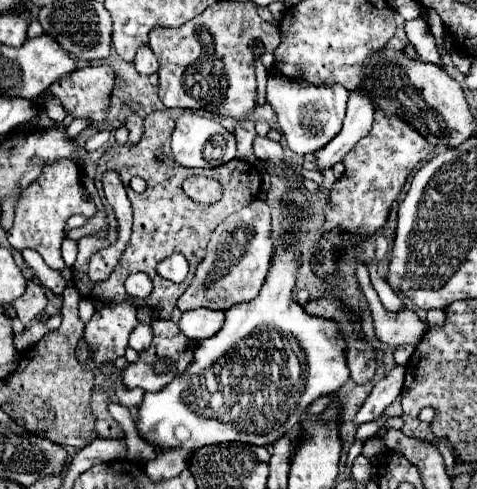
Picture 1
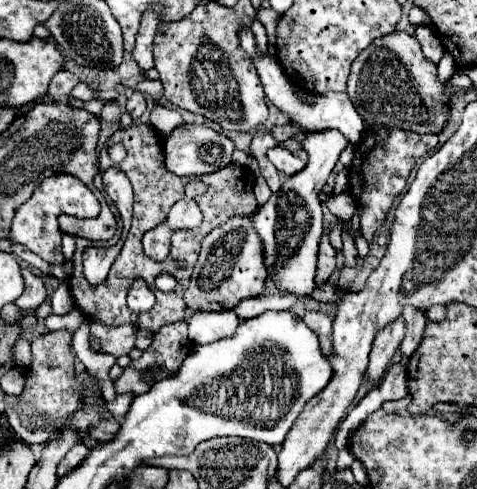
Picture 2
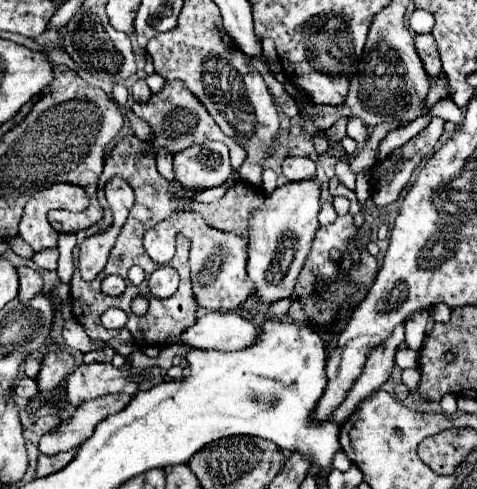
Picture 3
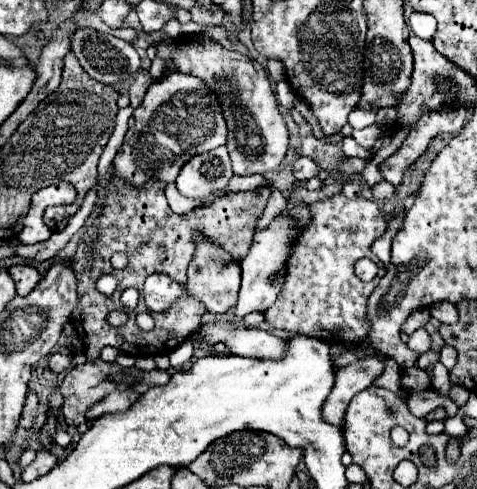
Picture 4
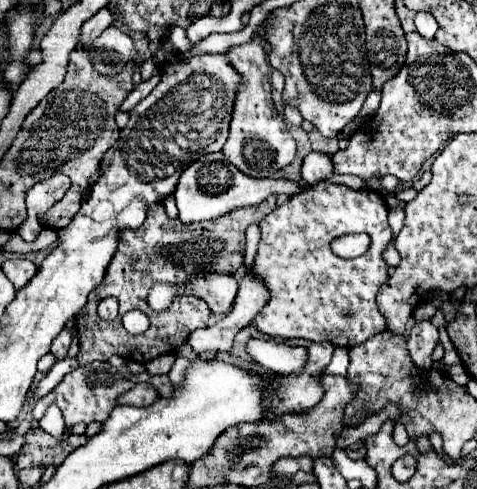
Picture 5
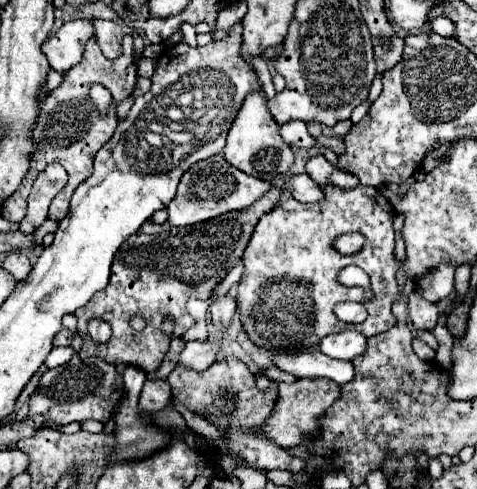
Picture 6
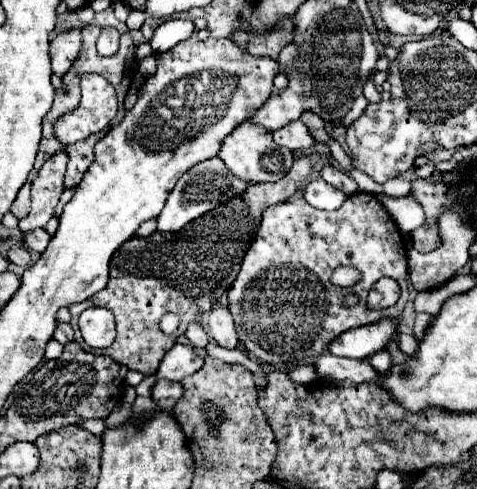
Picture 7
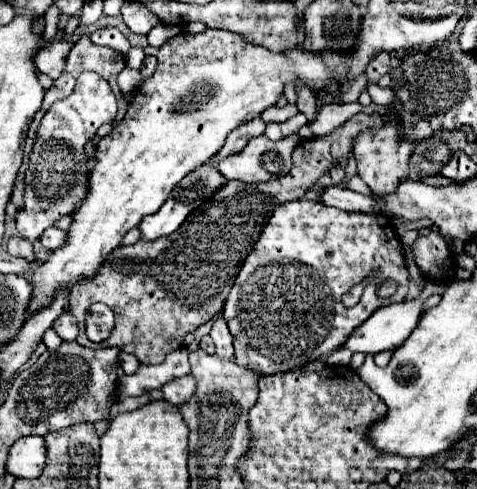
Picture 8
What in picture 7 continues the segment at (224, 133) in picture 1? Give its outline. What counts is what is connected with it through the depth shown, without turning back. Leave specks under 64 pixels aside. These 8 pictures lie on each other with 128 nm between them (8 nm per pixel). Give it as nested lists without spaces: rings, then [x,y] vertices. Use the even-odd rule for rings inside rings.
[[[220,158],[204,160],[204,164],[196,164],[196,168],[192,168],[192,172],[186,172],[178,180],[176,188],[168,196],[168,204],[164,206],[164,212],[160,212],[160,216],[158,216],[158,230],[160,232],[178,232],[188,222],[200,218],[202,214],[210,212],[218,204],[224,204],[224,202],[232,200],[234,196],[240,196],[246,188],[248,188],[248,182],[232,176],[232,172],[226,168],[226,164]],[[318,178],[318,180],[310,180],[304,186],[304,200],[310,206],[320,208],[320,210],[338,210],[342,206],[342,202],[346,200],[346,194]]]

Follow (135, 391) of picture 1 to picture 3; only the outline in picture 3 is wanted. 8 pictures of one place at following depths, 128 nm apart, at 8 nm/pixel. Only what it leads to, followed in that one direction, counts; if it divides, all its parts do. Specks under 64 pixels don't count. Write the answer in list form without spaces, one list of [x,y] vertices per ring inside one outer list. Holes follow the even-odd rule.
[[[108,394],[96,400],[86,400],[76,408],[76,412],[72,412],[72,420],[62,420],[56,432],[40,438],[40,452],[44,456],[54,456],[58,452],[78,448],[102,420],[120,412],[130,398],[132,396],[128,394]]]

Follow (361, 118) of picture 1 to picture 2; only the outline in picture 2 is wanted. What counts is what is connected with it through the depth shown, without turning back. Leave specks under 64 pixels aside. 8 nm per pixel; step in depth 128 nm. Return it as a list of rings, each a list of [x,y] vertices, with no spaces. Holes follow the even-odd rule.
[[[324,130],[308,134],[304,138],[304,150],[308,152],[308,164],[298,174],[290,176],[278,192],[252,216],[256,232],[264,240],[264,262],[268,272],[278,276],[274,282],[282,292],[296,294],[300,298],[312,294],[316,288],[316,260],[318,260],[318,242],[322,236],[322,202],[318,198],[322,186],[326,184],[338,156],[348,146],[348,138],[338,130]]]

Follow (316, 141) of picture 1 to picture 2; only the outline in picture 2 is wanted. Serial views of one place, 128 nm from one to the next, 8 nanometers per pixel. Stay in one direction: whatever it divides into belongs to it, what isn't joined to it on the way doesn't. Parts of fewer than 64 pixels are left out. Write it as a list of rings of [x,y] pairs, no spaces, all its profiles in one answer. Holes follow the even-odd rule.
[[[244,28],[240,32],[240,44],[250,54],[250,58],[254,60],[254,66],[256,66],[258,76],[262,80],[264,94],[266,94],[268,102],[272,102],[294,126],[298,126],[302,134],[322,132],[322,130],[328,130],[328,128],[338,128],[344,136],[350,138],[352,144],[358,144],[362,140],[362,136],[364,136],[364,122],[360,120],[356,108],[352,108],[352,102],[348,100],[348,94],[326,92],[326,94],[308,94],[308,96],[304,96],[302,90],[296,90],[290,84],[288,76],[284,74],[284,70],[280,68],[280,64],[278,64],[276,58],[270,58],[268,54],[258,56],[256,44],[254,44],[254,34],[252,34],[250,28]]]

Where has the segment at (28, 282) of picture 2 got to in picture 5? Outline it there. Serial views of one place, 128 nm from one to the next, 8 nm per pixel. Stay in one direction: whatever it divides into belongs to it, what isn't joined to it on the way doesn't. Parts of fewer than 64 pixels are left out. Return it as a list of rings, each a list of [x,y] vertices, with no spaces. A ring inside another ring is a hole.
[[[26,258],[6,260],[6,262],[2,264],[2,270],[4,270],[4,274],[8,276],[8,280],[14,284],[16,290],[24,288],[24,286],[34,278],[34,274],[38,272],[38,268],[36,268],[30,260],[26,260]]]

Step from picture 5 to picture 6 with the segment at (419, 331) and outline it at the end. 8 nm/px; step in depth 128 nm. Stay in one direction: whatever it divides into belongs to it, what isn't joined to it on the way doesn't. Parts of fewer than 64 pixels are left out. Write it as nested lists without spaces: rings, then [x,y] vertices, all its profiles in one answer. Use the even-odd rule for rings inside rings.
[[[416,290],[410,294],[410,304],[408,304],[408,316],[414,324],[416,330],[428,330],[432,332],[436,322],[438,322],[438,306],[430,304],[424,300]],[[414,338],[414,340],[412,340],[412,348],[414,348],[416,356],[420,356],[420,360],[428,360],[428,362],[434,360],[434,354],[436,354],[436,352],[434,352],[426,342],[422,342],[420,338]]]

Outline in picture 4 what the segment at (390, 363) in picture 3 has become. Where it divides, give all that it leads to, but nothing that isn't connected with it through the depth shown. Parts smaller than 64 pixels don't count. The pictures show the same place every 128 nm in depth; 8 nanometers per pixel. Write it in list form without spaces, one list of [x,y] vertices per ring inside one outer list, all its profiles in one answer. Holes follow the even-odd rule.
[[[424,308],[424,310],[416,310],[408,316],[408,320],[402,324],[402,334],[410,334],[422,326],[426,326],[426,322],[430,320],[430,312]],[[364,356],[364,360],[338,368],[334,388],[324,402],[324,420],[340,428],[344,424],[344,412],[350,400],[364,388],[372,386],[382,370],[384,360],[380,360],[380,356]]]

